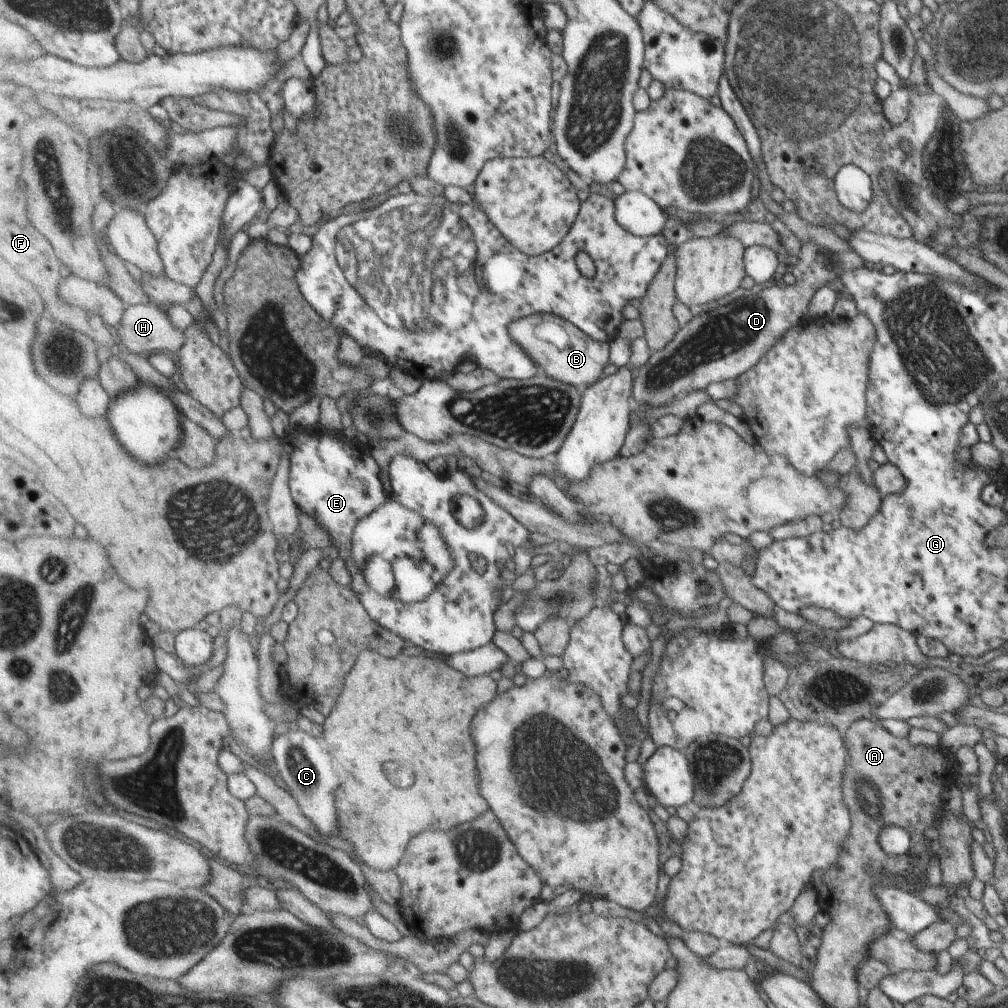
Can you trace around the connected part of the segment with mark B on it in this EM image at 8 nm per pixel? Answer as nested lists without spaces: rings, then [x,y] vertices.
[[[532,314],[531,316],[527,316],[527,318],[517,320],[515,324],[511,324],[510,338],[515,338],[515,342],[519,342],[525,348],[525,352],[541,366],[541,371],[544,371],[549,377],[569,384],[569,386],[575,386],[579,390],[589,388],[597,380],[601,380],[603,376],[607,376],[603,374],[603,370],[605,370],[605,365],[611,364],[610,342],[599,342],[599,340],[588,336],[575,324],[554,314]]]

